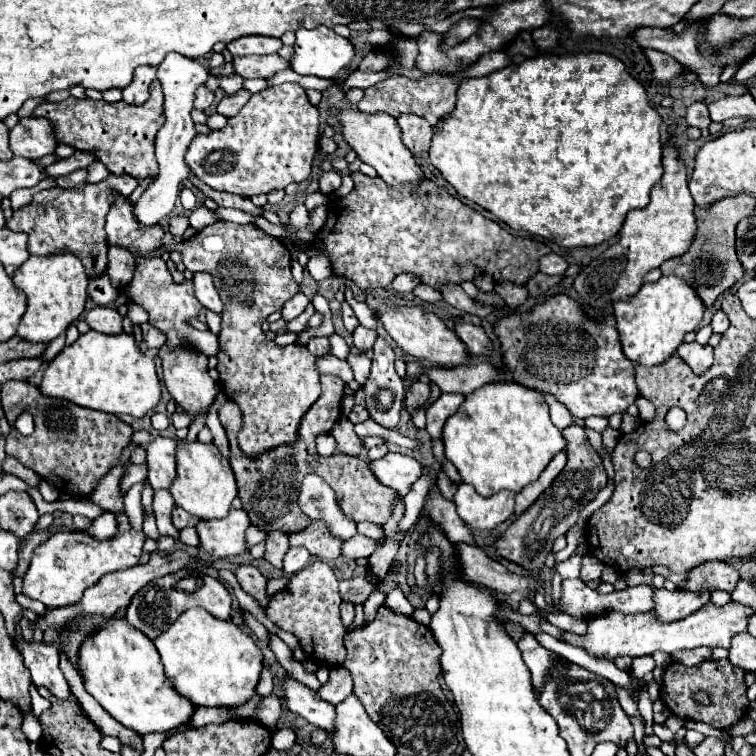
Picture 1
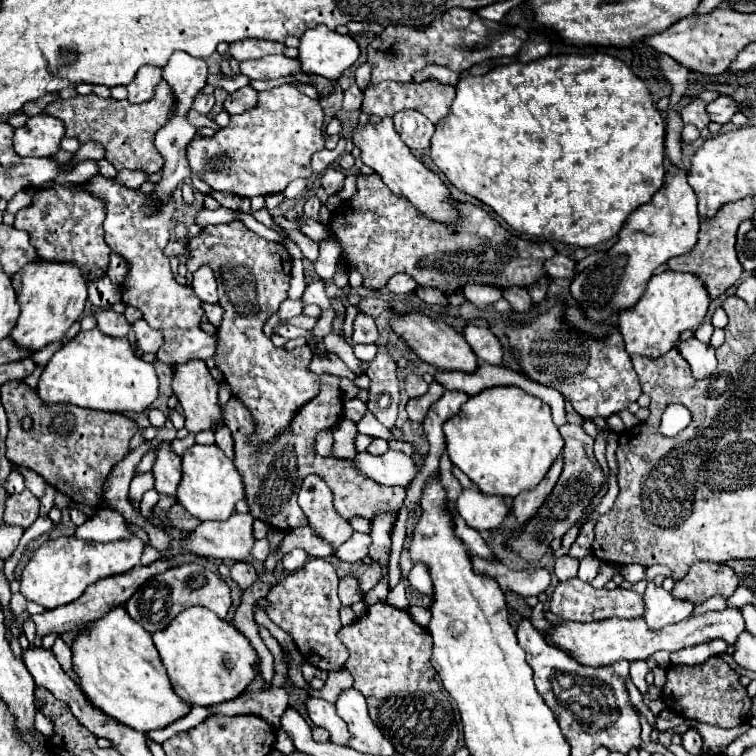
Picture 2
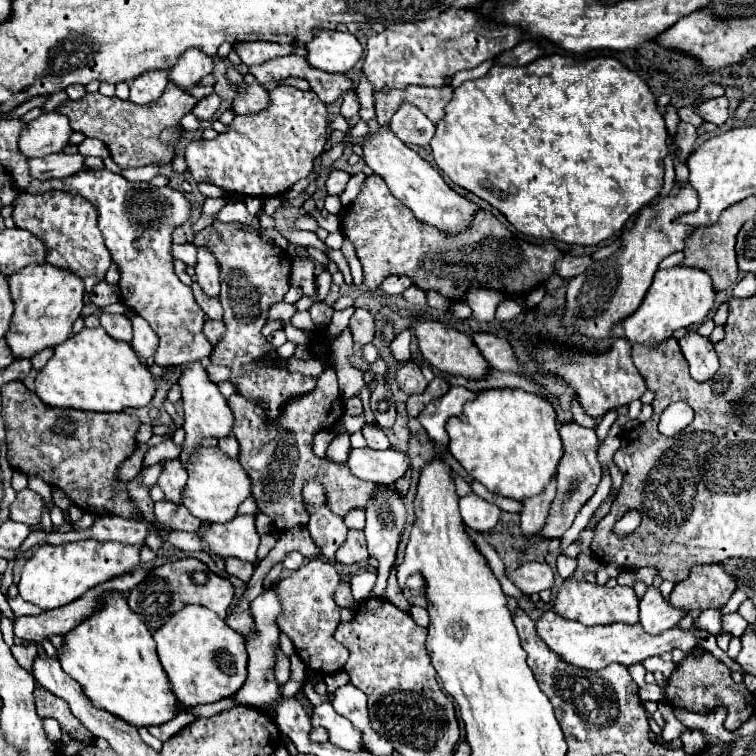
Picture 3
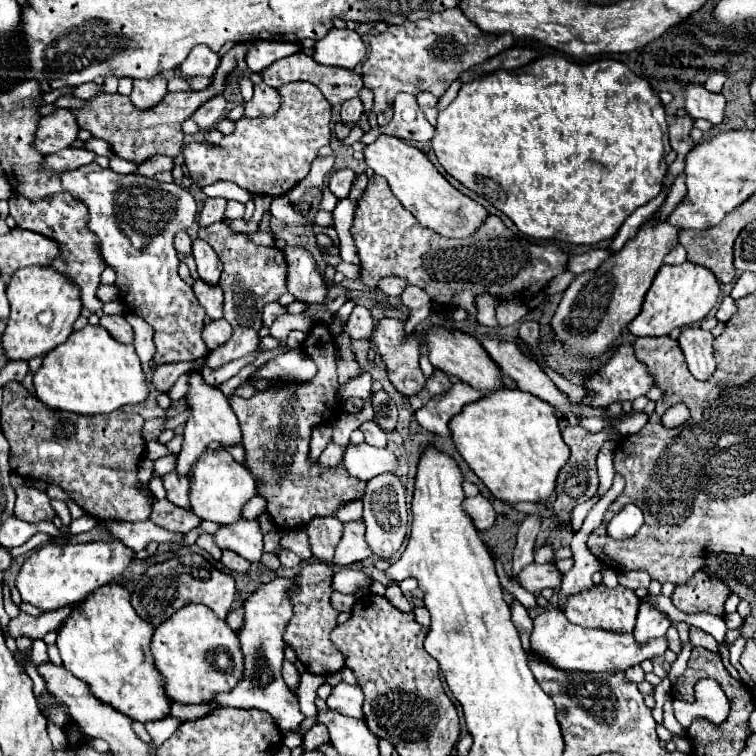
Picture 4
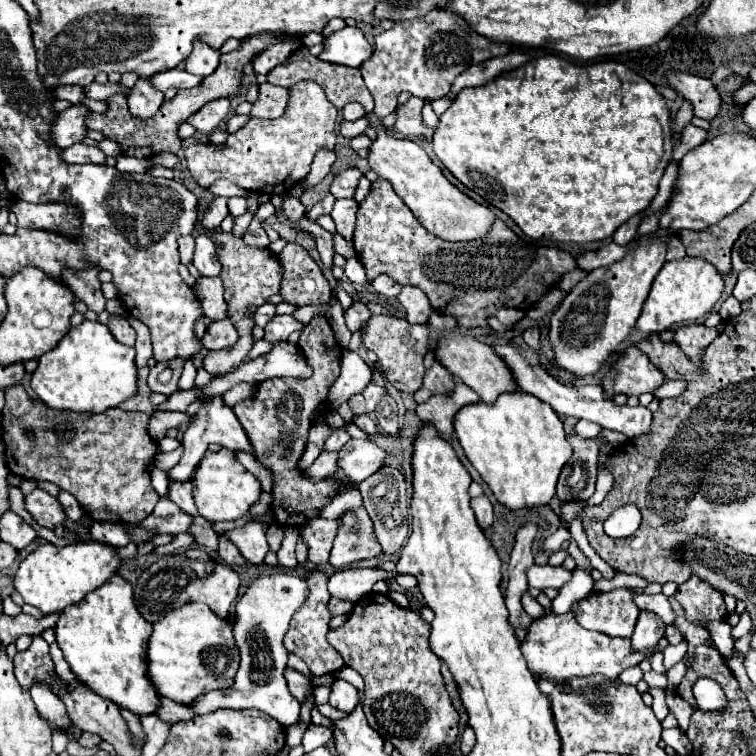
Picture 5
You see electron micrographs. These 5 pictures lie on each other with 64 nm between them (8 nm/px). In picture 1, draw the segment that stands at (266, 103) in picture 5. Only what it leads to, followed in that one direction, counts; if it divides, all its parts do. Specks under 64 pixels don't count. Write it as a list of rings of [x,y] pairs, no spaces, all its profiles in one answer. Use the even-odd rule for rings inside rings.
[[[240,90],[240,92],[232,94],[232,96],[224,96],[222,102],[218,104],[216,112],[222,114],[222,116],[226,116],[226,118],[230,118],[236,112],[240,112],[240,108],[248,102],[248,96],[250,96],[250,92],[246,92],[246,90]]]

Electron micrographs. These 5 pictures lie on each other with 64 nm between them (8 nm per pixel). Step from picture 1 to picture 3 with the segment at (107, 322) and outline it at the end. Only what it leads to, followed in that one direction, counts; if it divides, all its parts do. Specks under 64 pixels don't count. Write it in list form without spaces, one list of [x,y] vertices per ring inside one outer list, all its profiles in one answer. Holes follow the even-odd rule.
[[[100,314],[100,326],[116,340],[130,342],[132,340],[132,324],[122,314]]]

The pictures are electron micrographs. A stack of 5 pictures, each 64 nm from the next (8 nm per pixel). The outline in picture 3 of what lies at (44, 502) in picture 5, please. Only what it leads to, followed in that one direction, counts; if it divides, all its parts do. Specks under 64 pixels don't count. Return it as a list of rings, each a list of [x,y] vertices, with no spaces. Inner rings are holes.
[[[24,488],[22,492],[16,494],[16,500],[10,506],[10,520],[34,526],[40,522],[42,506],[44,506],[44,500],[30,488]]]

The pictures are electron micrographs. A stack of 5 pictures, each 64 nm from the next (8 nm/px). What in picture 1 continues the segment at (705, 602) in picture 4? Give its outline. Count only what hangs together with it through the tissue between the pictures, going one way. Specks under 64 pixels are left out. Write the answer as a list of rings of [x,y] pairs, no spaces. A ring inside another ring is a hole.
[[[704,562],[690,570],[688,590],[726,590],[732,592],[740,576],[728,562]]]

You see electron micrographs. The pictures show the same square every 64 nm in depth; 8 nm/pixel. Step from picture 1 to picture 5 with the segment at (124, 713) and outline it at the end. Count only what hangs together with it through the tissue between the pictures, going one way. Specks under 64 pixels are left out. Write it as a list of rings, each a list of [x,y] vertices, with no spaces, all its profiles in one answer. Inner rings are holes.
[[[112,576],[108,584],[90,592],[82,602],[68,606],[56,624],[56,642],[76,678],[98,696],[136,716],[156,714],[160,706],[160,694],[148,678],[146,644],[150,634],[152,624],[136,612],[132,586],[122,576]]]

